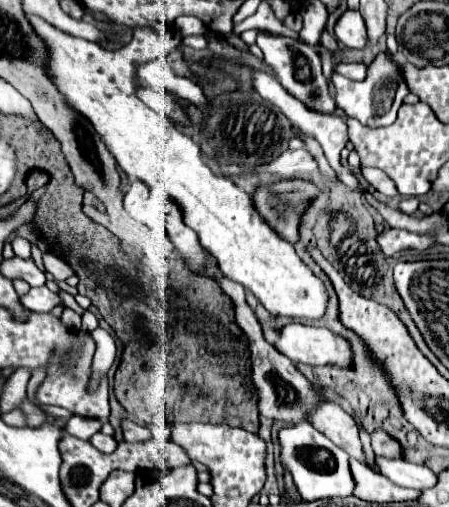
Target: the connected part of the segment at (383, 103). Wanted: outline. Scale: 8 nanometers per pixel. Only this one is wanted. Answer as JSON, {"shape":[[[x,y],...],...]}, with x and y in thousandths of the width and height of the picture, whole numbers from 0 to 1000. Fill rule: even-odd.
{"shape":[[[846,105],[833,116],[833,124],[824,124],[820,152],[811,160],[784,160],[739,140],[739,168],[748,176],[748,207],[775,231],[797,235],[806,247],[820,247],[833,254],[873,247],[882,239],[882,223],[886,223],[886,211],[895,207],[895,195],[909,187],[909,172],[886,144],[886,128],[864,105]]]}

